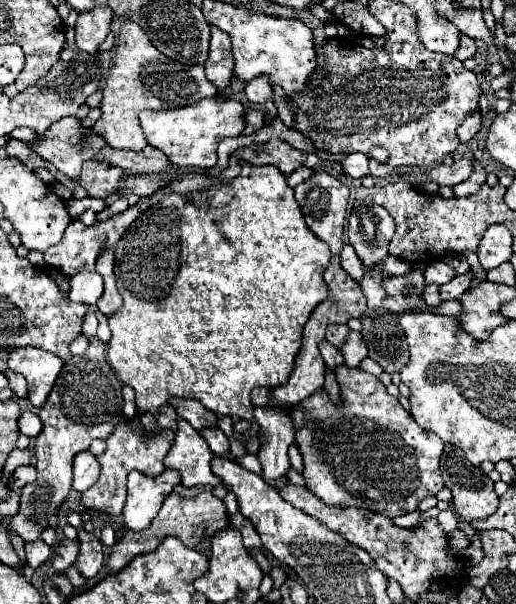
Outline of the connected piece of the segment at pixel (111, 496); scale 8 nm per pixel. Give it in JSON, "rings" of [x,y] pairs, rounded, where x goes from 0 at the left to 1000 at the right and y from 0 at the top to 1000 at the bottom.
{"rings":[[[267,690],[260,694],[240,694],[236,704],[225,707],[225,714],[205,727],[205,747],[198,753],[190,753],[190,767],[194,767],[194,793],[159,816],[159,836],[171,843],[186,843],[194,849],[209,849],[209,853],[233,853],[244,833],[244,813],[240,813],[240,800],[252,780],[271,780],[275,786],[287,790],[302,790],[318,780],[318,757],[329,747],[329,737],[337,730],[337,714],[314,714],[298,724],[283,724],[271,717],[275,714],[275,700]]]}

